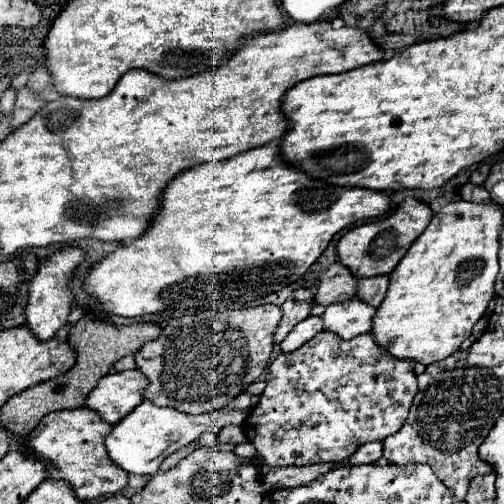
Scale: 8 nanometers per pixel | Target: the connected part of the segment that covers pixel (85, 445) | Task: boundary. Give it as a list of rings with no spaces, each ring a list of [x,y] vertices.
[[[88,406],[50,412],[38,424],[38,436],[36,430],[28,436],[26,446],[46,462],[50,478],[68,480],[74,488],[74,494],[80,500],[90,502],[92,498],[116,494],[128,484],[128,474],[124,474],[120,466],[112,466],[112,462],[108,462],[108,456],[104,454],[104,438],[108,436],[108,430],[112,430],[112,426]]]

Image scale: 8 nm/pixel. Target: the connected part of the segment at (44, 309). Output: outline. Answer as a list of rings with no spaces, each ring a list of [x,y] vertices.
[[[66,248],[56,254],[52,254],[38,270],[34,280],[30,282],[30,292],[28,292],[28,306],[26,306],[26,326],[34,332],[38,340],[50,340],[58,332],[60,326],[66,324],[66,318],[70,314],[70,276],[76,270],[76,266],[84,260],[84,252],[78,248]]]

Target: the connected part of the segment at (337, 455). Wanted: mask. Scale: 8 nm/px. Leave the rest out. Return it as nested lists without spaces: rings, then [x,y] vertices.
[[[322,330],[298,350],[280,354],[270,364],[266,378],[268,386],[260,398],[262,402],[258,402],[258,406],[248,414],[242,428],[268,466],[308,466],[348,460],[358,446],[372,440],[384,440],[406,422],[408,410],[418,392],[414,364],[416,362],[394,362],[394,358],[388,358],[370,332],[352,340],[342,340],[336,338],[336,334]]]

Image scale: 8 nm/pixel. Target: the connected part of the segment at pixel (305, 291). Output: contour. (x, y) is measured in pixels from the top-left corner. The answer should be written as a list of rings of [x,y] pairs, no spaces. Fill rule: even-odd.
[[[298,288],[294,290],[286,302],[282,304],[282,320],[278,324],[278,330],[274,334],[274,342],[282,342],[288,332],[302,320],[306,320],[310,316],[310,308],[314,306],[314,290],[312,288]]]

